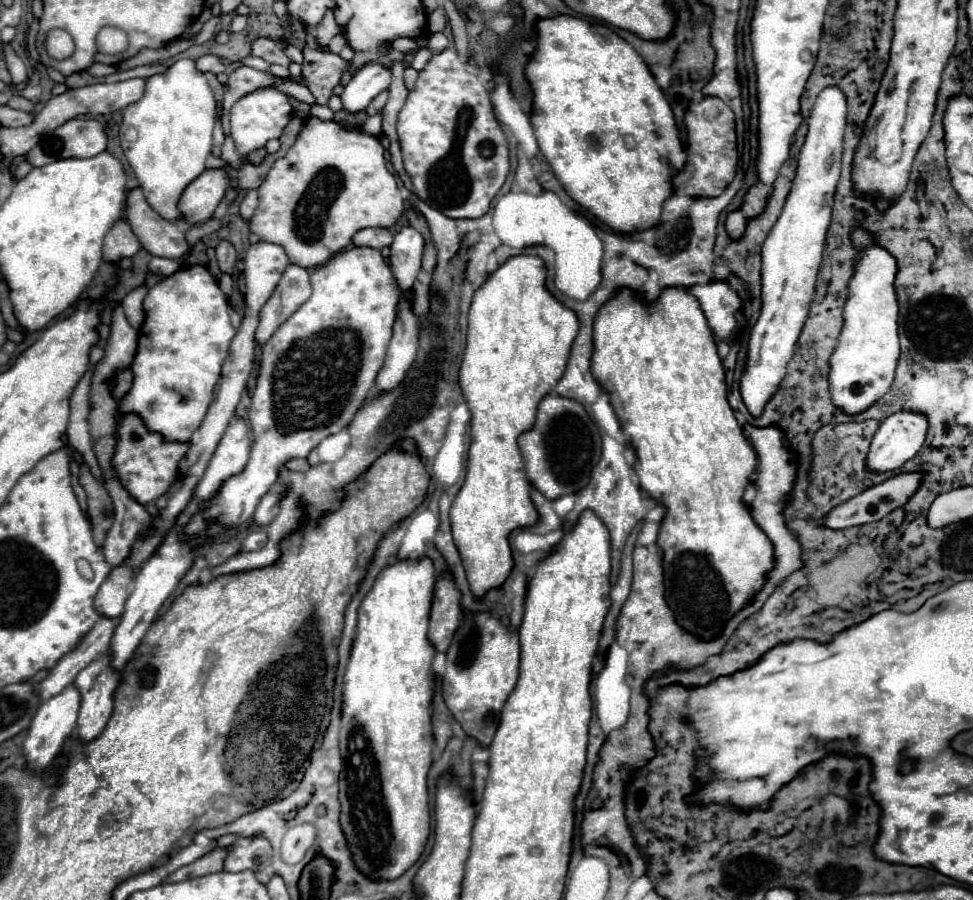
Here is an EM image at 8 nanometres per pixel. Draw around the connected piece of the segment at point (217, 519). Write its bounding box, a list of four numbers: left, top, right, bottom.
[179,248,401,550]

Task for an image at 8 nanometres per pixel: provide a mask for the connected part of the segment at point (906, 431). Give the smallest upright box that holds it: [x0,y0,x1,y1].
[865,410,927,472]

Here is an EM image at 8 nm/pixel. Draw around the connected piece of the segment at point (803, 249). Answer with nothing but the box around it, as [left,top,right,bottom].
[741,86,847,416]

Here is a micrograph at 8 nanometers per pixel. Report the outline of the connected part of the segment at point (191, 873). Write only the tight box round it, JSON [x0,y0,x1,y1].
[165,850,227,882]

